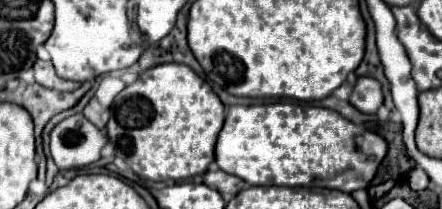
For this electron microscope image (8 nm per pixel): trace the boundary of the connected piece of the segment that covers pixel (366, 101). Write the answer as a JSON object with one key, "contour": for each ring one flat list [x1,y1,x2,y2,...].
{"contour":[[357,78,357,84,351,92,349,102,365,112,365,114,375,114,379,110,379,106,383,104,383,92,381,92,381,84,375,78]]}

